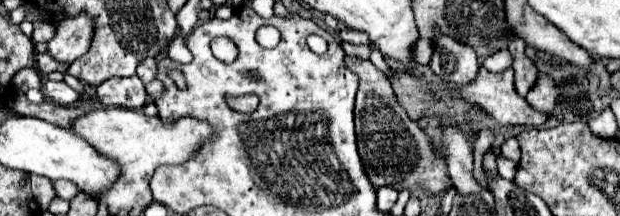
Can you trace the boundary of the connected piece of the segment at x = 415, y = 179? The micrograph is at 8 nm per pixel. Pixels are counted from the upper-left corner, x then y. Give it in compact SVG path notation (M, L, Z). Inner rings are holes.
M345 57L345 65L359 75L359 89L355 101L355 131L357 131L357 147L365 171L375 187L391 185L397 191L421 187L429 193L439 193L449 187L447 167L443 159L439 159L423 129L411 121L405 109L395 99L391 83L387 81L373 63L359 57Z

